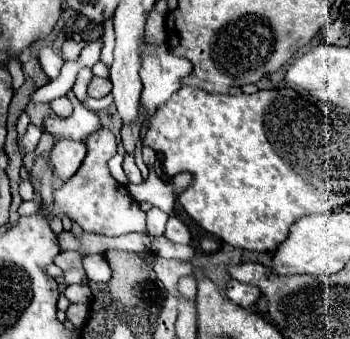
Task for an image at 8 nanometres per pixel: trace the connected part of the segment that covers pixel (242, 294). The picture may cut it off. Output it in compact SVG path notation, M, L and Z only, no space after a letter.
M230 280L228 288L226 288L226 296L244 308L250 308L258 302L262 292L260 292L260 288L252 286L252 284L242 284L238 280Z

